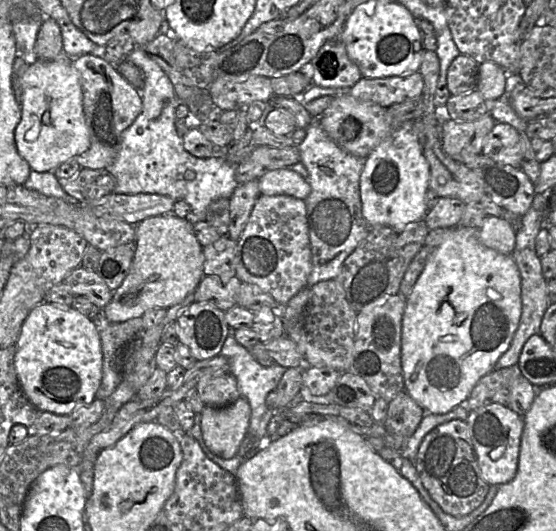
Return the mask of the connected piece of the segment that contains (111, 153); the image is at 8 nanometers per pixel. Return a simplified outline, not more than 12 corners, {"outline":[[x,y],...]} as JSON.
{"outline":[[102,56],[71,58],[89,148],[73,158],[105,169],[142,111],[141,91]]}

